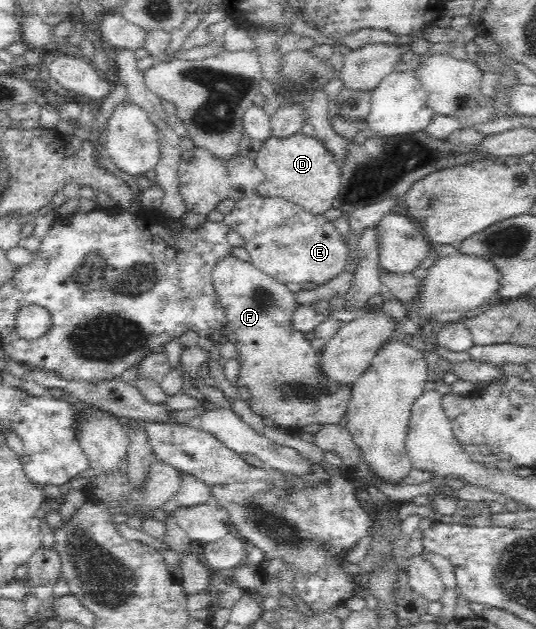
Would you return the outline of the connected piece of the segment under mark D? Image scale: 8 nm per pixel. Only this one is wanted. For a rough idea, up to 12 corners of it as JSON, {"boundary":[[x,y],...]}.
{"boundary":[[269,137],[254,159],[262,195],[323,215],[341,187],[316,137]]}

